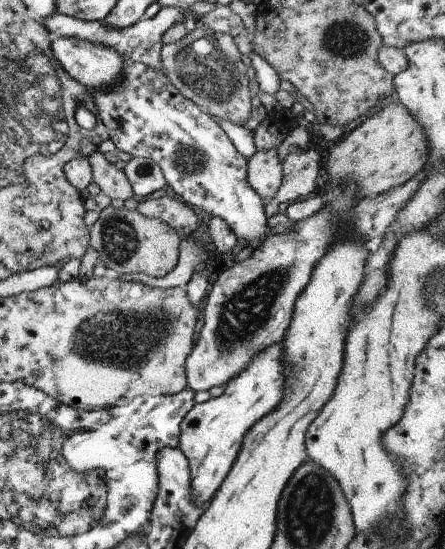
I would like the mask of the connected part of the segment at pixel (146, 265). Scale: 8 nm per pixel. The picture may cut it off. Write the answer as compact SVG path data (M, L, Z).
M107 206L97 210L98 217L89 228L89 245L98 253L99 263L110 274L144 273L161 278L170 273L179 254L179 235L174 228L158 218L144 217L136 210Z

